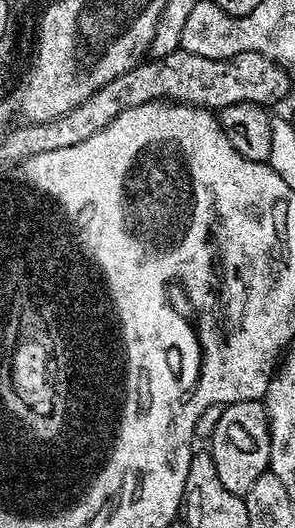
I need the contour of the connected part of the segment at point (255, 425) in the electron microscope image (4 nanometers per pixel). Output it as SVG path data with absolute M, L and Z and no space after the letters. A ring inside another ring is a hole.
M262 401L232 402L218 411L219 419L211 430L209 453L217 464L217 476L229 492L246 496L257 476L268 473L271 465L271 420Z

